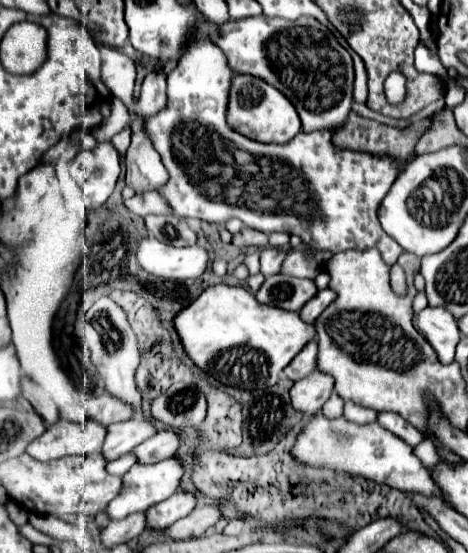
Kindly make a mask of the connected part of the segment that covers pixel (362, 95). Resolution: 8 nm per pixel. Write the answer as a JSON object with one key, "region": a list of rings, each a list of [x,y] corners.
{"region":[[[354,56],[354,68],[356,68],[356,80],[354,80],[354,100],[358,102],[366,102],[366,96],[368,96],[368,84],[366,84],[366,70],[364,70],[364,64],[362,60]]]}

